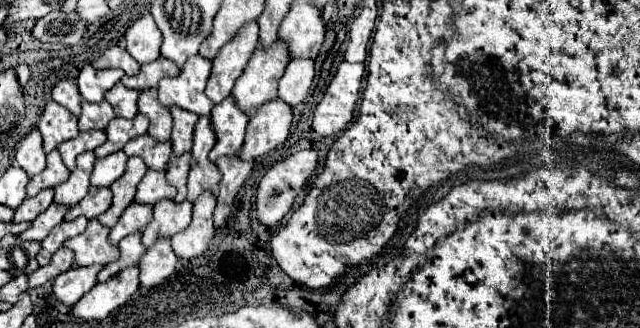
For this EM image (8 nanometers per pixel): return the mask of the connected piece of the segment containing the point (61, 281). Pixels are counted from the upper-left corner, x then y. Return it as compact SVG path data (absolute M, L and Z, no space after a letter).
M87 265L87 267L71 267L63 275L59 275L53 281L53 293L55 297L65 303L73 305L77 303L87 291L91 291L97 283L97 273L103 269L103 265Z

